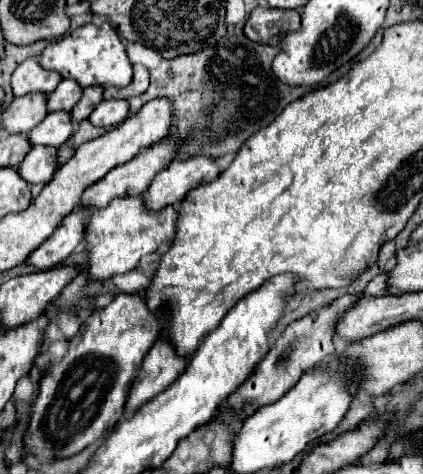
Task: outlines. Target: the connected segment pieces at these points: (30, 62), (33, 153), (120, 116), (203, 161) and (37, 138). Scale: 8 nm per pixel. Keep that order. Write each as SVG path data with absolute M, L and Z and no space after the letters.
M28 58L12 74L12 90L14 96L24 96L28 92L52 92L60 80L62 76L58 76L58 72L46 72L38 60Z
M32 148L24 162L18 166L20 174L30 182L50 182L58 170L58 150L56 148Z
M104 100L90 114L90 122L94 126L122 124L128 118L128 114L130 114L130 108L128 106L130 106L128 100Z
M194 156L188 160L174 160L170 168L162 170L144 192L144 202L152 210L166 204L180 204L182 198L196 186L212 182L220 176L218 160L212 156Z
M50 112L36 128L30 130L28 138L32 144L42 146L62 146L74 132L74 120L70 112Z

